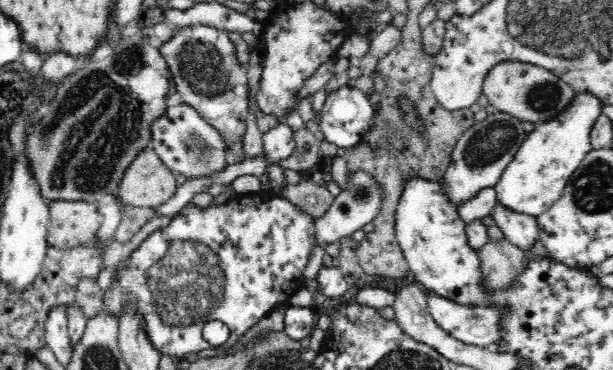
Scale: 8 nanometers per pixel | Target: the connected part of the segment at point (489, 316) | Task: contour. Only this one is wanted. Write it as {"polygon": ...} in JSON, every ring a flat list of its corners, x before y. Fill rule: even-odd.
{"polygon":[[428,295,430,315,452,337,471,345,492,347,502,336,501,308,463,306,437,295]]}

